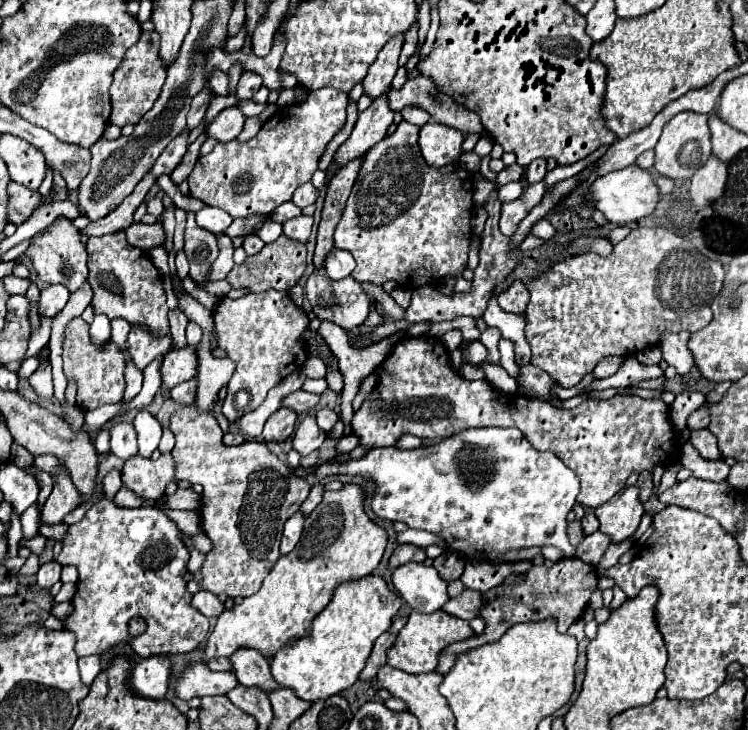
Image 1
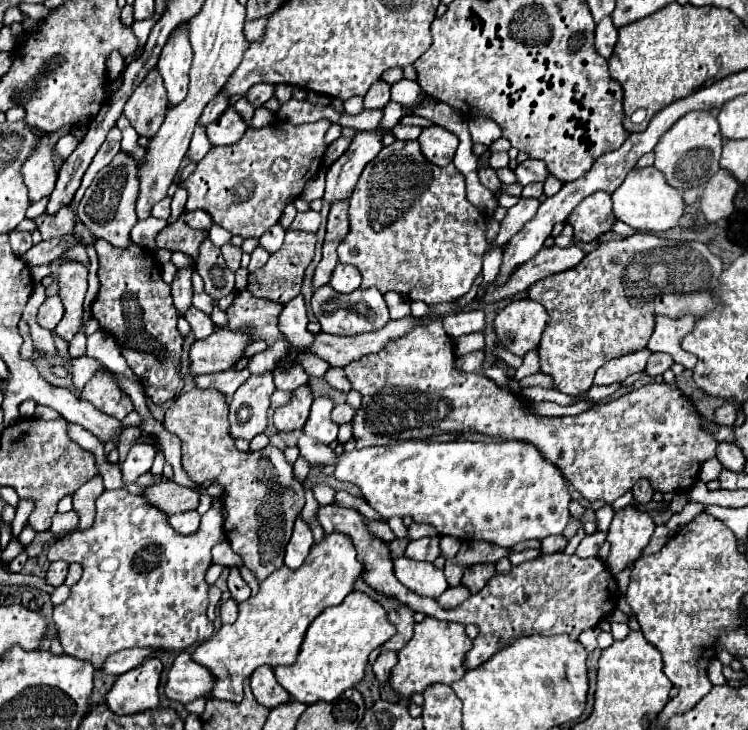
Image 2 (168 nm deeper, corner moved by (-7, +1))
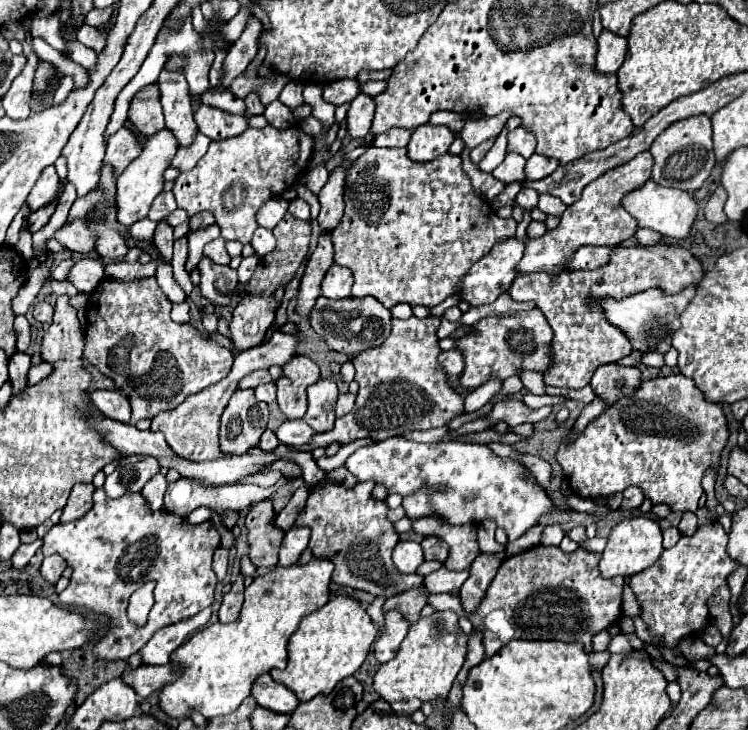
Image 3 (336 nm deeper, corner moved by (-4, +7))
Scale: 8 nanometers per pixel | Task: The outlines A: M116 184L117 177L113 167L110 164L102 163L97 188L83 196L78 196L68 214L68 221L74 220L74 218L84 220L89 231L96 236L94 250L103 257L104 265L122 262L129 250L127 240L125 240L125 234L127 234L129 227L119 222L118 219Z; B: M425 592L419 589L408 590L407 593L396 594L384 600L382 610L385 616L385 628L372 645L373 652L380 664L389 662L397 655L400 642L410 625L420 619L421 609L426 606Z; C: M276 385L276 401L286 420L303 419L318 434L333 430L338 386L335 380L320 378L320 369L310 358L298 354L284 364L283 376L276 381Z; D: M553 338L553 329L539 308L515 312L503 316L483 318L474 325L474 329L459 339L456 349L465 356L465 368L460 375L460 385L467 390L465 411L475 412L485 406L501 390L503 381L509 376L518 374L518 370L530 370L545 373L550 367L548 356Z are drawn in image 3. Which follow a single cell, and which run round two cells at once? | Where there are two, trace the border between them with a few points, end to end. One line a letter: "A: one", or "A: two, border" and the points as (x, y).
A: one
B: two, border (384, 613), (395, 610), (409, 625)
C: two, border (320, 378), (306, 390), (307, 406), (303, 418)
D: two, border (503, 380), (499, 378), (487, 380), (474, 389), (467, 391)

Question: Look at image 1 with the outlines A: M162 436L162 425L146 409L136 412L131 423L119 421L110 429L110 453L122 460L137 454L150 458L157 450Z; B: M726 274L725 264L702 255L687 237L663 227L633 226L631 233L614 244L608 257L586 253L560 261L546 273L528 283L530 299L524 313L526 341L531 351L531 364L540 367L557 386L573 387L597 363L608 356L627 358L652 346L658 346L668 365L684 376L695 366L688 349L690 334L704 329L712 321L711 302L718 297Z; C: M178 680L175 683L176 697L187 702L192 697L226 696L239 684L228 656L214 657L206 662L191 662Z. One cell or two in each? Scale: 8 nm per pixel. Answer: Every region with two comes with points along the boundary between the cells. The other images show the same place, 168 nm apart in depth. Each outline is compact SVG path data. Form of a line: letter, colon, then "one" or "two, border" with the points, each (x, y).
A: two, border (132, 421), (136, 432), (138, 453)
B: two, border (689, 334), (686, 330), (666, 332), (659, 339), (658, 345)
C: two, border (206, 662), (208, 666), (216, 671), (231, 670)

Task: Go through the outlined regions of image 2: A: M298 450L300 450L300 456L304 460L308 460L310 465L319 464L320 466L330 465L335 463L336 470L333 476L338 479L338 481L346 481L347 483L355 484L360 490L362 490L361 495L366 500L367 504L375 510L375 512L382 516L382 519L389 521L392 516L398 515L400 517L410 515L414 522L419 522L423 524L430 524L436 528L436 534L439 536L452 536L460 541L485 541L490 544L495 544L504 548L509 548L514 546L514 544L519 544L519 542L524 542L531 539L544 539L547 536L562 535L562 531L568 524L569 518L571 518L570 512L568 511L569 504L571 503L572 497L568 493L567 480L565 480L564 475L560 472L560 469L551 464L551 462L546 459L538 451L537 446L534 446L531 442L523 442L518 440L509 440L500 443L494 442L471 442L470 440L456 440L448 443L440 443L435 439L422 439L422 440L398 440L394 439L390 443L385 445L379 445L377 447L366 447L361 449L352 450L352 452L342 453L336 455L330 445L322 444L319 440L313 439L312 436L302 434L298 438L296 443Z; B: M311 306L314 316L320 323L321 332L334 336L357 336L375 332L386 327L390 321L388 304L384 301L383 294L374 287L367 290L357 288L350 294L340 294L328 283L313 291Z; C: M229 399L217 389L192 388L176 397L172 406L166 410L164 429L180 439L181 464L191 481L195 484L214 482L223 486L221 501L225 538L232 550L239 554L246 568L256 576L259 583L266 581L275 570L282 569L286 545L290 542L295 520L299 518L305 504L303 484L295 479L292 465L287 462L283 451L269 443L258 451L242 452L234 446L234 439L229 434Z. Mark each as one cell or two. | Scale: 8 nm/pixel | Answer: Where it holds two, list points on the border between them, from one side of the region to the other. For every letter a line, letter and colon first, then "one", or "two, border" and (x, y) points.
A: one
B: one
C: one

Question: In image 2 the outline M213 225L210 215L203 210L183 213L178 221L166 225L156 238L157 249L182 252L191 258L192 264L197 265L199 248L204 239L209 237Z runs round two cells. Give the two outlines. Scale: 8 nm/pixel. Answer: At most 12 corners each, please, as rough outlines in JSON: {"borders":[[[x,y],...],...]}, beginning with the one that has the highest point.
{"borders":[[[203,210],[183,213],[186,225],[209,231],[213,225]],[[183,217],[166,225],[157,249],[182,252],[197,265],[209,231],[198,231]]]}

